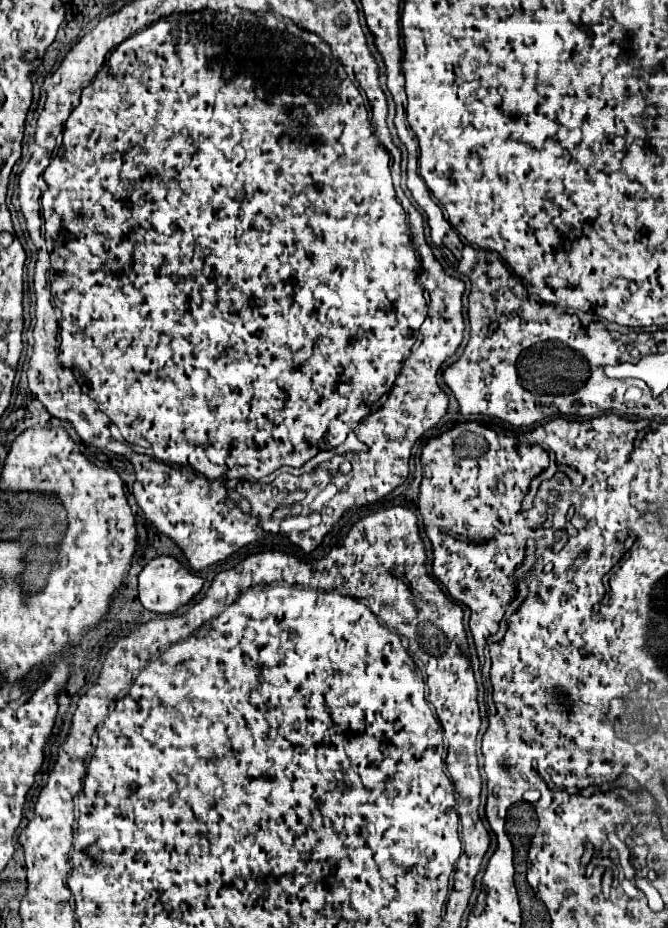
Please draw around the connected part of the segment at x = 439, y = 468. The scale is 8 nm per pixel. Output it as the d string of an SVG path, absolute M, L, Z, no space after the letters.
M480 421L458 423L450 431L430 439L422 451L424 477L420 485L418 509L434 551L432 573L456 601L470 607L470 629L481 667L484 664L484 649L488 646L486 639L498 629L506 607L516 597L514 569L522 563L526 542L531 535L530 528L521 517L522 499L529 490L531 480L546 468L548 453L541 446L520 442L515 437L500 436Z

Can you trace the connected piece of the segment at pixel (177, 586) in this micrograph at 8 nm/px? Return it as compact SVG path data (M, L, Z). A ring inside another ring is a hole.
M158 557L154 561L150 561L140 577L138 577L138 589L140 589L140 603L144 605L144 609L152 611L152 613L174 613L176 609L184 607L186 603L192 601L192 597L202 589L204 579L196 573L190 573L188 569L184 569L174 557Z

